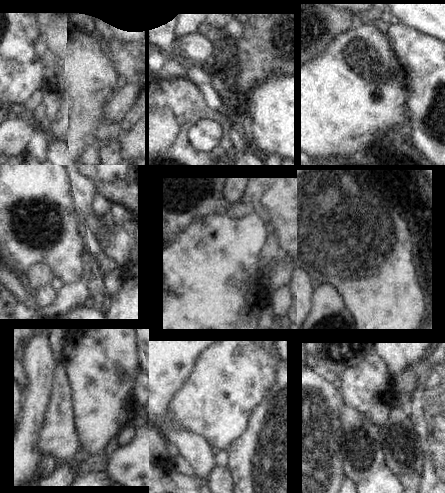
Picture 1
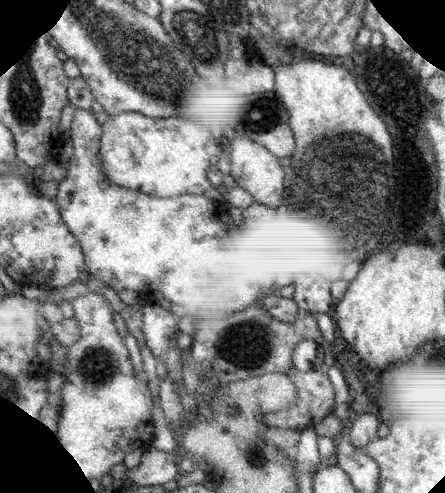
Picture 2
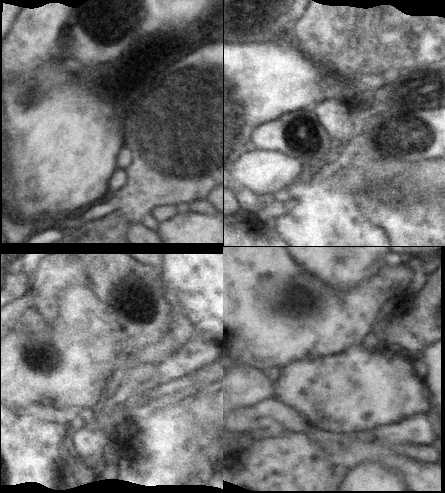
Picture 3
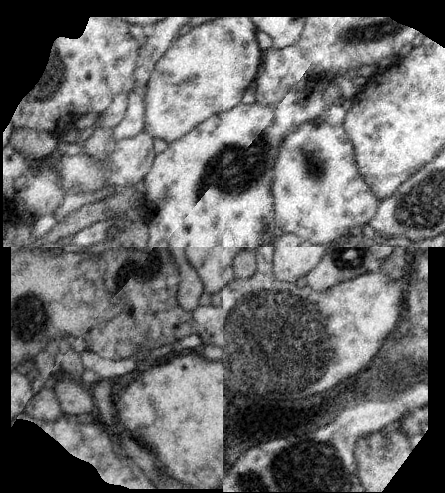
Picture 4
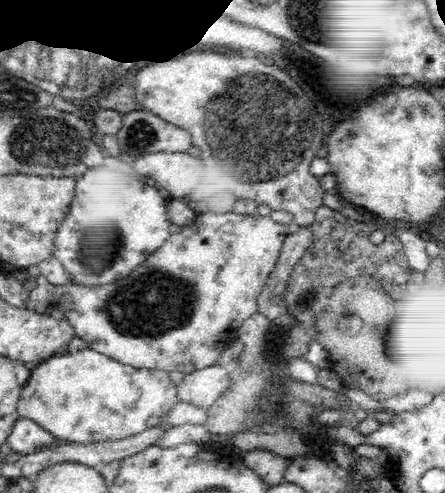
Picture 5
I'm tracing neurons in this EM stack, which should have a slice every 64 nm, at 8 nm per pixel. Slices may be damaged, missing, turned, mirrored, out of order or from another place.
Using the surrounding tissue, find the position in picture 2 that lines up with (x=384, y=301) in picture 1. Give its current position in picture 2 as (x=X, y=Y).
(x=321, y=99)

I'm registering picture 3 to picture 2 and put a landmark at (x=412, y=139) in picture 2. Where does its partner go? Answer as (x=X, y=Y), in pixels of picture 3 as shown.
(x=190, y=28)

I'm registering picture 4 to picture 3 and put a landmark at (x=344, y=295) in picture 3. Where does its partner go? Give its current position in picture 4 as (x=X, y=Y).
(x=277, y=125)

